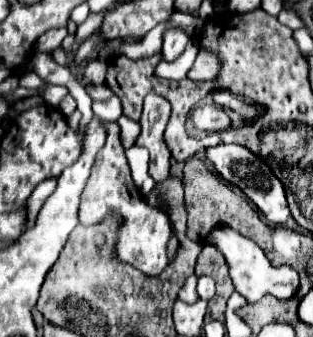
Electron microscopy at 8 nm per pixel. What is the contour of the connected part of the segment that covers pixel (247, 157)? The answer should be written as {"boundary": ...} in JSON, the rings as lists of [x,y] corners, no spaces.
{"boundary":[[[233,143],[231,145],[217,145],[217,147],[209,147],[205,151],[205,157],[207,157],[207,161],[211,161],[215,165],[217,173],[225,181],[237,185],[259,207],[259,211],[267,217],[267,221],[271,225],[283,225],[289,221],[291,211],[289,211],[287,199],[285,199],[285,189],[283,189],[281,181],[273,175],[271,167],[265,161],[261,161],[257,155],[253,155],[247,147],[233,145]]]}

